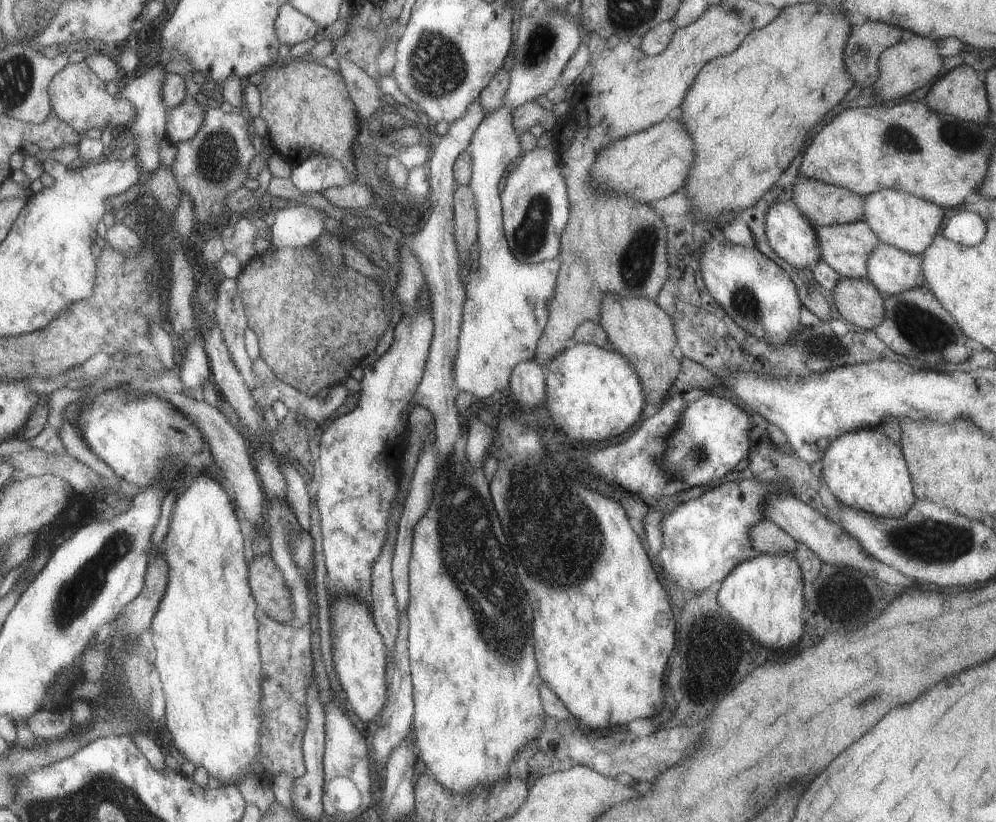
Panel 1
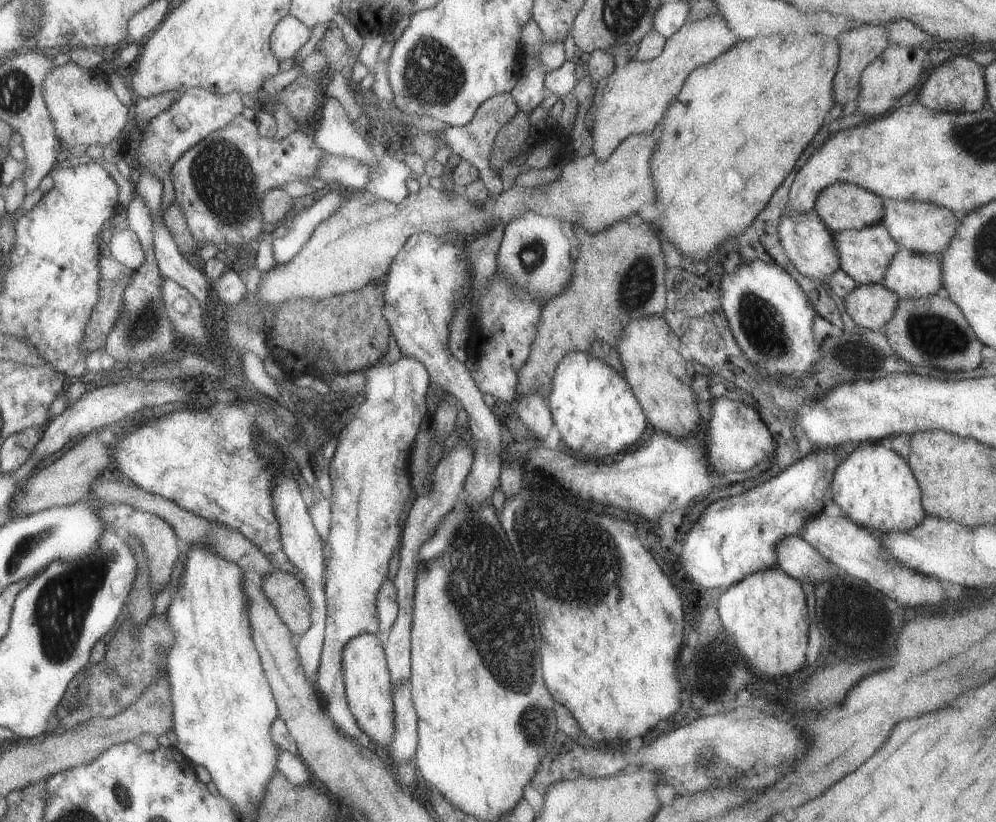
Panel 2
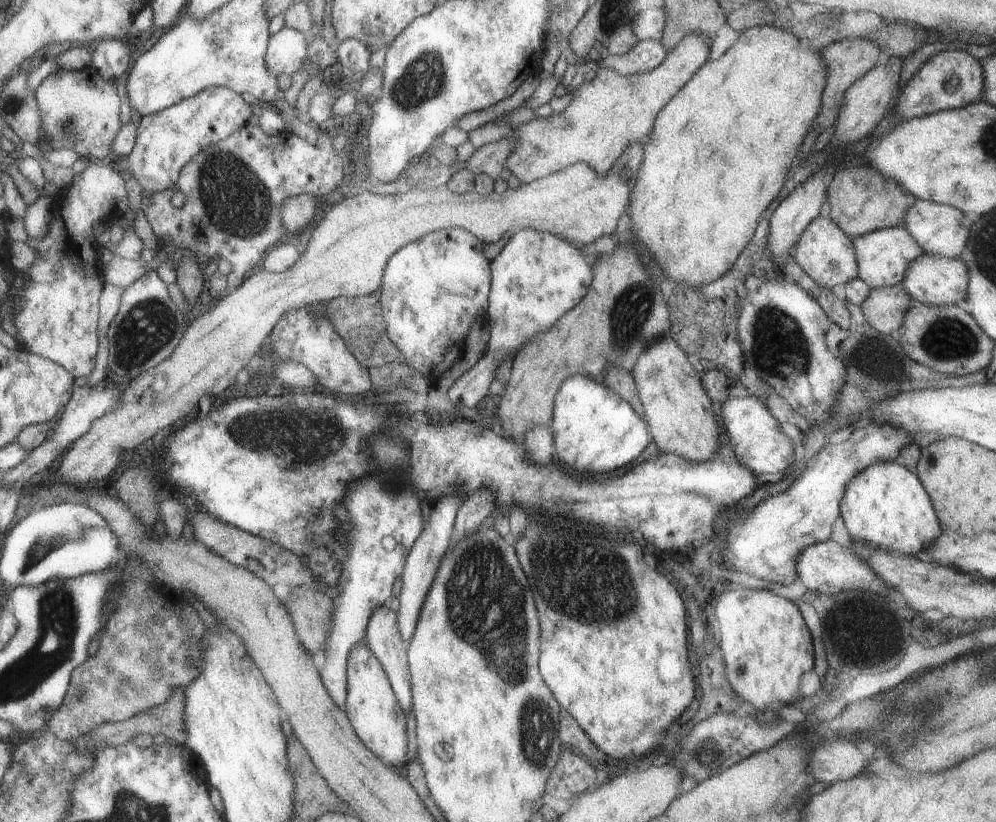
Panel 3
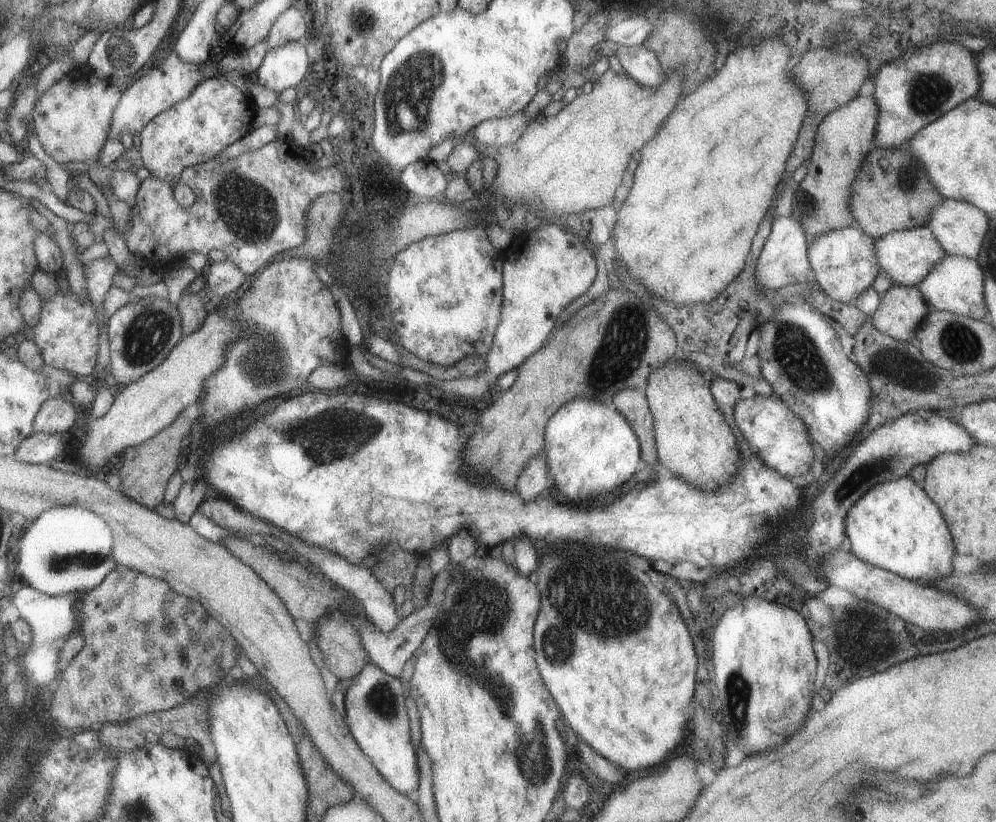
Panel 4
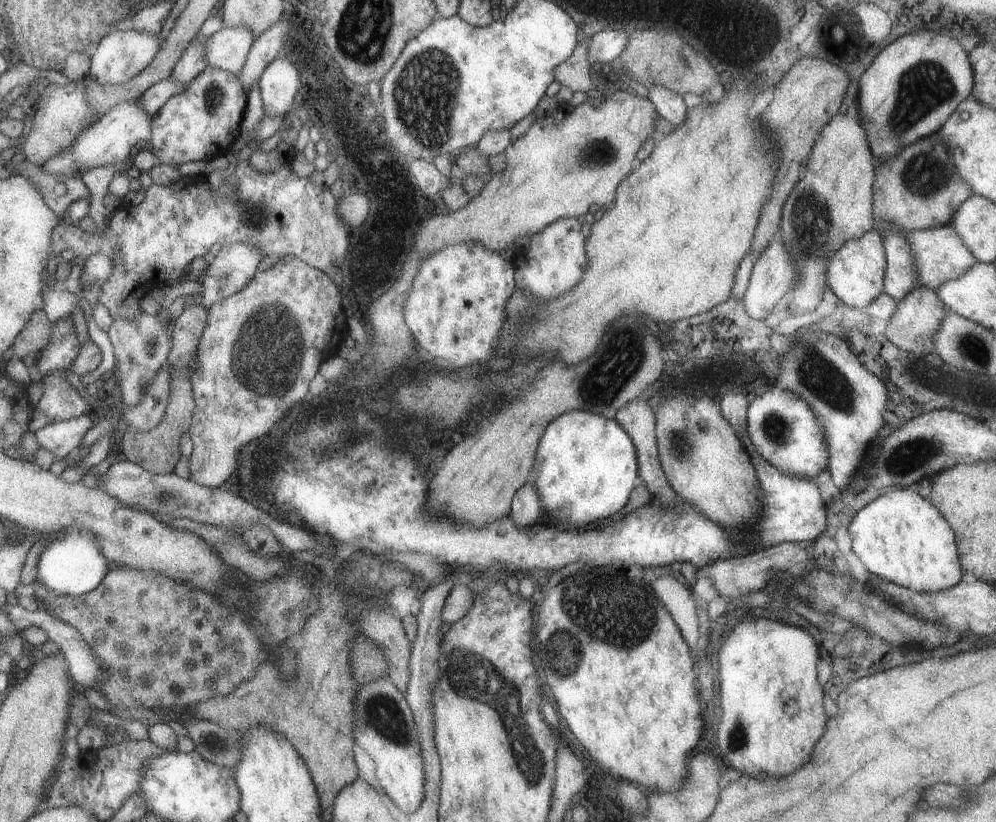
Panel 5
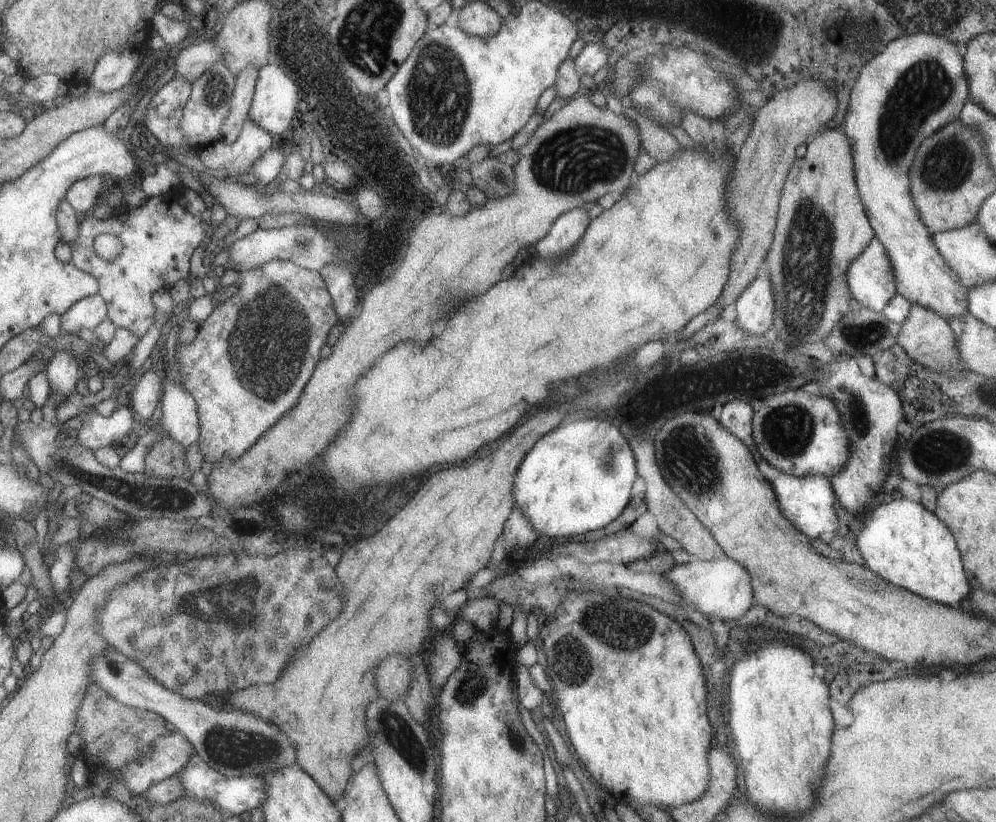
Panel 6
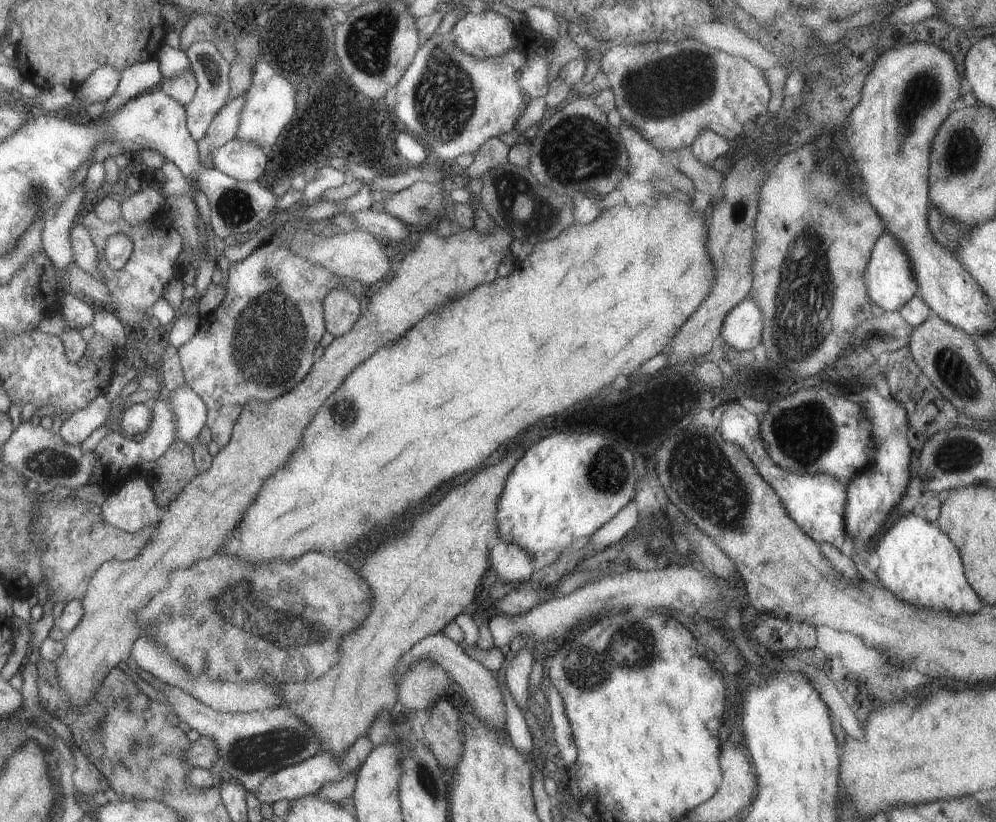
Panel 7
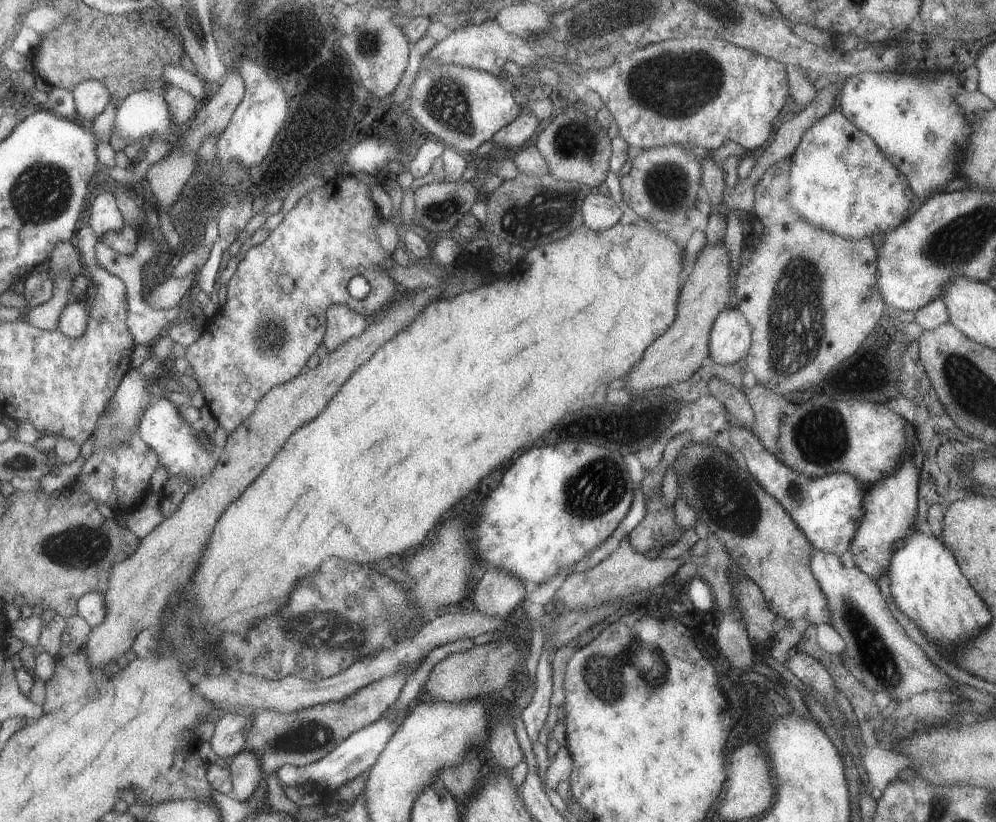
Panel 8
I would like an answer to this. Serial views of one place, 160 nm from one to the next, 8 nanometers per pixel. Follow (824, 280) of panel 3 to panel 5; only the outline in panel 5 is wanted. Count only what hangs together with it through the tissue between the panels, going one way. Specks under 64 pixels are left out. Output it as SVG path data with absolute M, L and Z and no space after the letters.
M869 231L858 239L846 240L834 252L826 268L826 283L839 301L863 310L883 293L885 267L882 238L877 231Z

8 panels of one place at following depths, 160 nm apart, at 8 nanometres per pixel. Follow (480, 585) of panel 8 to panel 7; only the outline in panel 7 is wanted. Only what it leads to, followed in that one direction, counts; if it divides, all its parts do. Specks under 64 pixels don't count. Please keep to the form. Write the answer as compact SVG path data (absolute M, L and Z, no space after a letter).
M500 541L491 548L488 557L489 568L492 568L496 580L501 583L525 582L534 571L531 565L533 557L513 543Z

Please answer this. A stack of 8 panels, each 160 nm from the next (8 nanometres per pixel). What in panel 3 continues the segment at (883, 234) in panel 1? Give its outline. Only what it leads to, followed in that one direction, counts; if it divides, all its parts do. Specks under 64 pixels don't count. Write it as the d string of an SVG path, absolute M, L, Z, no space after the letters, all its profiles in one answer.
M917 199L905 211L905 224L903 227L913 237L915 242L924 250L947 258L959 257L967 244L973 217L961 212L958 208L933 201Z

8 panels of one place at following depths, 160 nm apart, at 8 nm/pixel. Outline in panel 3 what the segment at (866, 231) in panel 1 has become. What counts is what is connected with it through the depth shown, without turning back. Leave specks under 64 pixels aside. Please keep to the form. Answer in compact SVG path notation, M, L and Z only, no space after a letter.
M887 227L852 237L851 240L856 256L858 278L871 289L899 284L903 280L908 264L924 253L905 227Z

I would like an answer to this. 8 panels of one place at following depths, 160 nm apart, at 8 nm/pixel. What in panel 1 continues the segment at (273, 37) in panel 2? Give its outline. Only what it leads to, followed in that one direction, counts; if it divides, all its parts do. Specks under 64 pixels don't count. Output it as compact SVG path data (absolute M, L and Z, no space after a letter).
M289 2L277 8L277 19L274 21L275 33L279 43L293 45L313 38L321 30L313 20L295 10Z

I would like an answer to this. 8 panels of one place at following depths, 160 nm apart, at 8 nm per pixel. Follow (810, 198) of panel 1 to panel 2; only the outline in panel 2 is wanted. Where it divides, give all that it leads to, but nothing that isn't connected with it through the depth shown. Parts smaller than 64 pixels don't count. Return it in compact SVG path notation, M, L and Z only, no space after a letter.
M836 182L819 192L819 196L815 198L813 210L831 233L849 229L859 230L879 223L881 216L883 216L883 199L857 185L848 182Z

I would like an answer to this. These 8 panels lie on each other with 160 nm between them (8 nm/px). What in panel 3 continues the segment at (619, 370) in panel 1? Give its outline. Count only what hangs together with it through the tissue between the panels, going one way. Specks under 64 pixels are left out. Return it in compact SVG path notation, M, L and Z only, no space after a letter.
M571 375L557 389L552 408L552 423L549 428L554 444L554 462L567 467L571 472L601 475L611 473L619 468L625 468L634 458L637 458L651 438L644 420L633 412L633 409L611 392L607 386L596 383L589 377Z

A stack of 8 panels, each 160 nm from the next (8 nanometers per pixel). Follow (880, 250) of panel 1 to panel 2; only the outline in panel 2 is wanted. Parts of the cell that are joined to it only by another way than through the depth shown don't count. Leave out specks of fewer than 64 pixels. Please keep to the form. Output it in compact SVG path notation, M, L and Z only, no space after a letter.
M900 248L893 258L889 260L881 284L896 294L899 299L918 299L942 293L942 264L941 255L910 252L909 249Z

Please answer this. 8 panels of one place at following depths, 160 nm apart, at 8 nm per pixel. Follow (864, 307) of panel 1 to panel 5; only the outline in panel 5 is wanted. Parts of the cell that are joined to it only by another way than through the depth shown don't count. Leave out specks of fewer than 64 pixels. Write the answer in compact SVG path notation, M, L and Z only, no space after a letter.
M921 284L912 288L901 300L896 302L895 312L885 323L882 334L901 350L912 352L915 356L925 356L935 352L933 335L939 330L945 316L945 306L933 289Z

